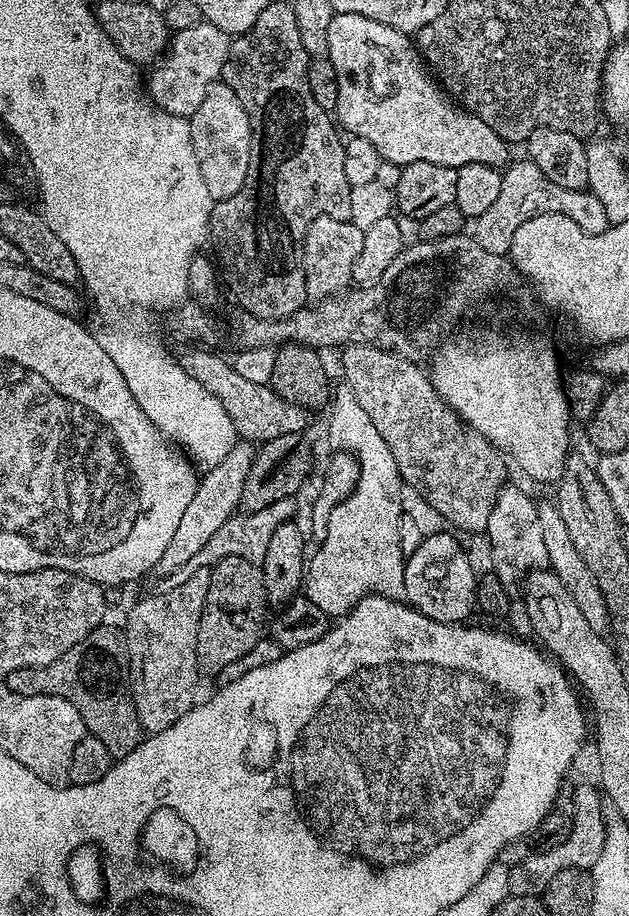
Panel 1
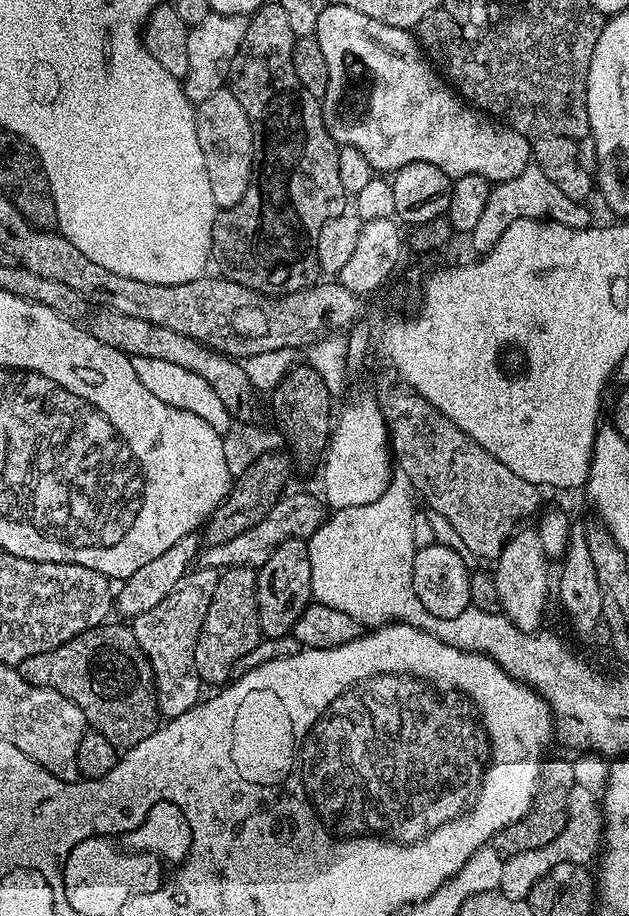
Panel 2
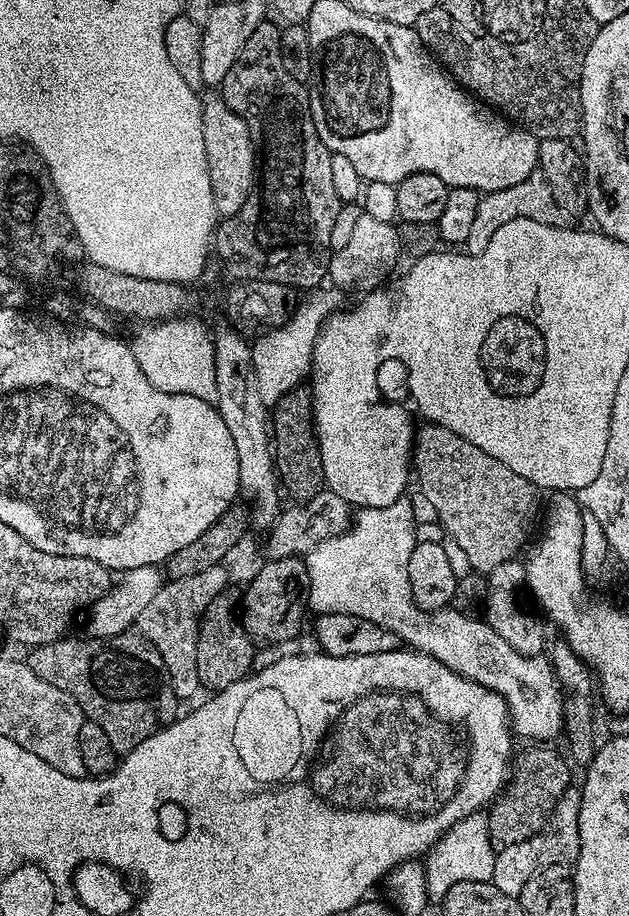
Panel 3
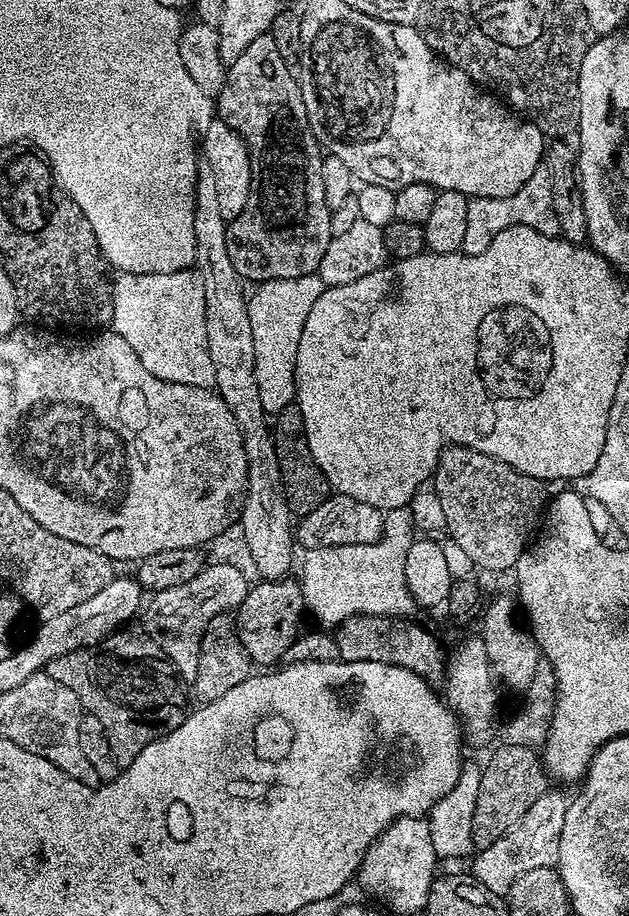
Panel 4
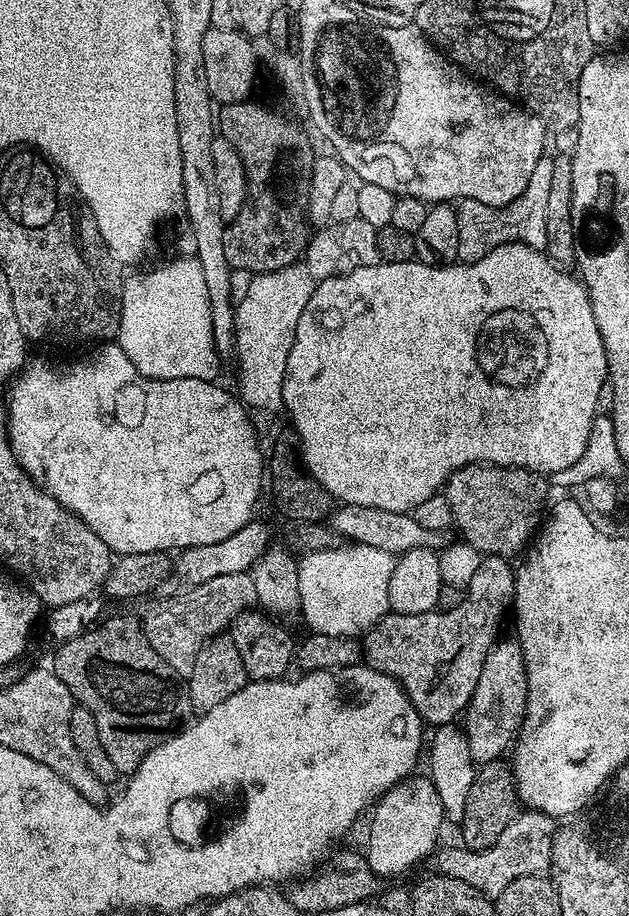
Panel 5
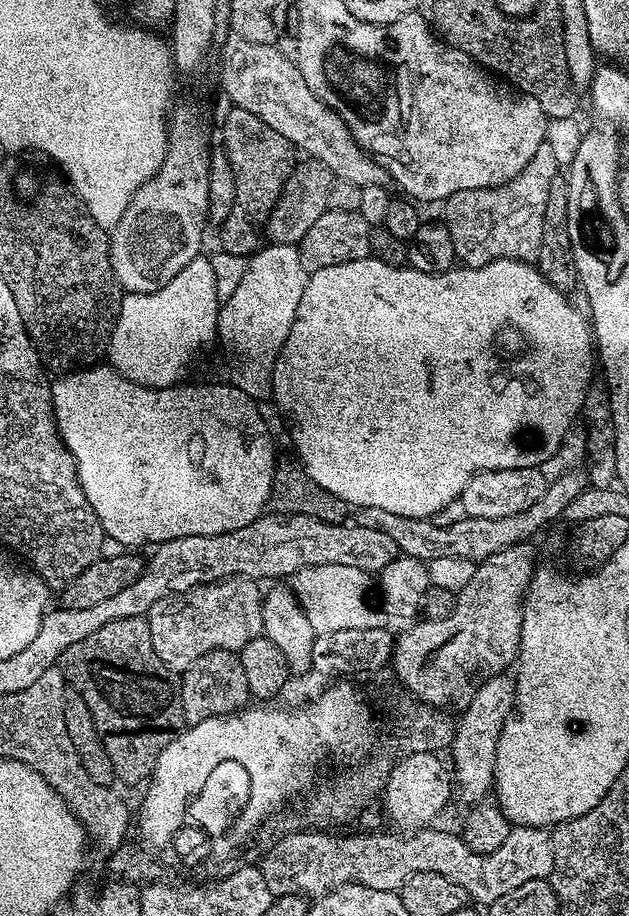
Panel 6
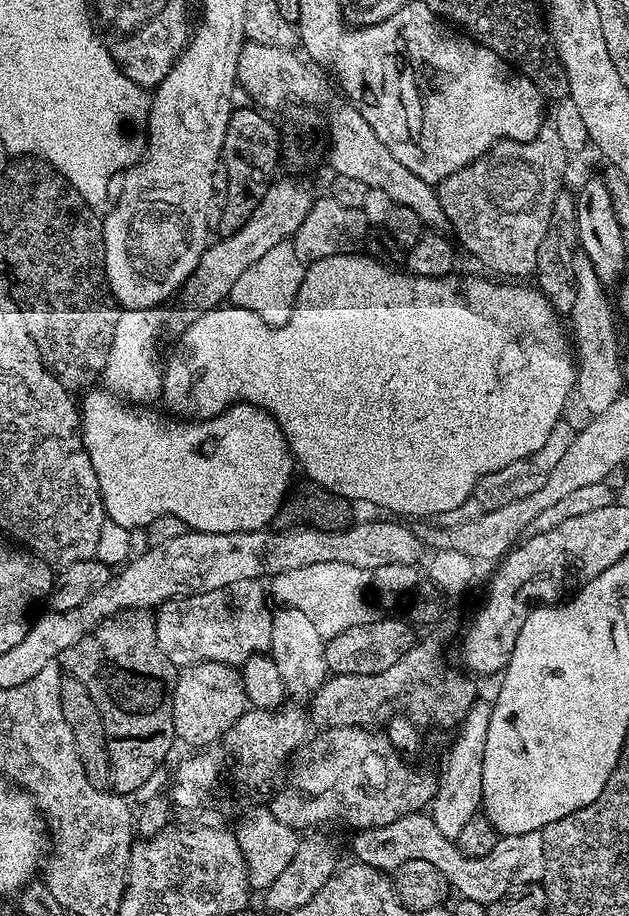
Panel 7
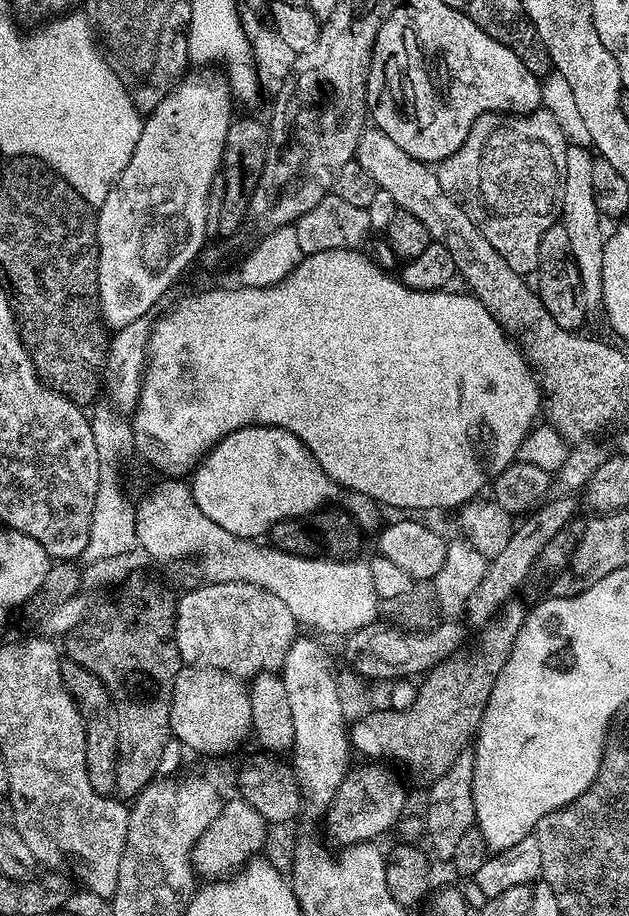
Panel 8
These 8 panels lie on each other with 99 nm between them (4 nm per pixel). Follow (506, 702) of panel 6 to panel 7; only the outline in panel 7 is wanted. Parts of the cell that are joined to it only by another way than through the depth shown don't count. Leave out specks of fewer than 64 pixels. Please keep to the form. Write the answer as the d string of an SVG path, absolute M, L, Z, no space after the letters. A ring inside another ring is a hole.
M484 698L477 699L469 708L459 727L455 729L456 738L448 750L448 761L444 773L438 776L435 785L436 796L430 805L430 815L438 834L456 840L466 827L466 822L474 818L482 808L482 762L486 754L486 730L490 730L492 705Z

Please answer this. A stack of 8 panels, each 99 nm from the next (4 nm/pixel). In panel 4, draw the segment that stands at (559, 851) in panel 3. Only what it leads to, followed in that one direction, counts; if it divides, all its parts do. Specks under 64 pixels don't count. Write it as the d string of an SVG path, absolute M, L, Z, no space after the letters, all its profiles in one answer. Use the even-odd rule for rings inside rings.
M545 790L538 802L534 802L534 806L522 814L520 821L498 838L498 842L475 853L470 872L478 882L482 882L482 886L486 886L486 890L494 890L494 894L507 897L510 886L514 886L522 874L529 870L551 868L558 862L558 842L562 839L562 822L566 819L569 797L552 791Z

